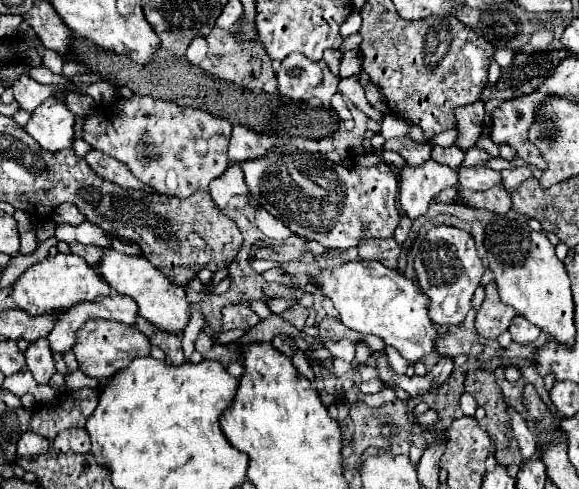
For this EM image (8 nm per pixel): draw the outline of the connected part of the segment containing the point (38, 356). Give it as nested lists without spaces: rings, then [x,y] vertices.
[[[38,339],[36,343],[32,343],[28,347],[28,351],[24,353],[26,355],[26,363],[28,363],[28,369],[32,371],[34,379],[38,383],[48,383],[52,373],[56,371],[54,367],[54,359],[52,359],[52,351],[48,347],[48,341],[46,339]]]

